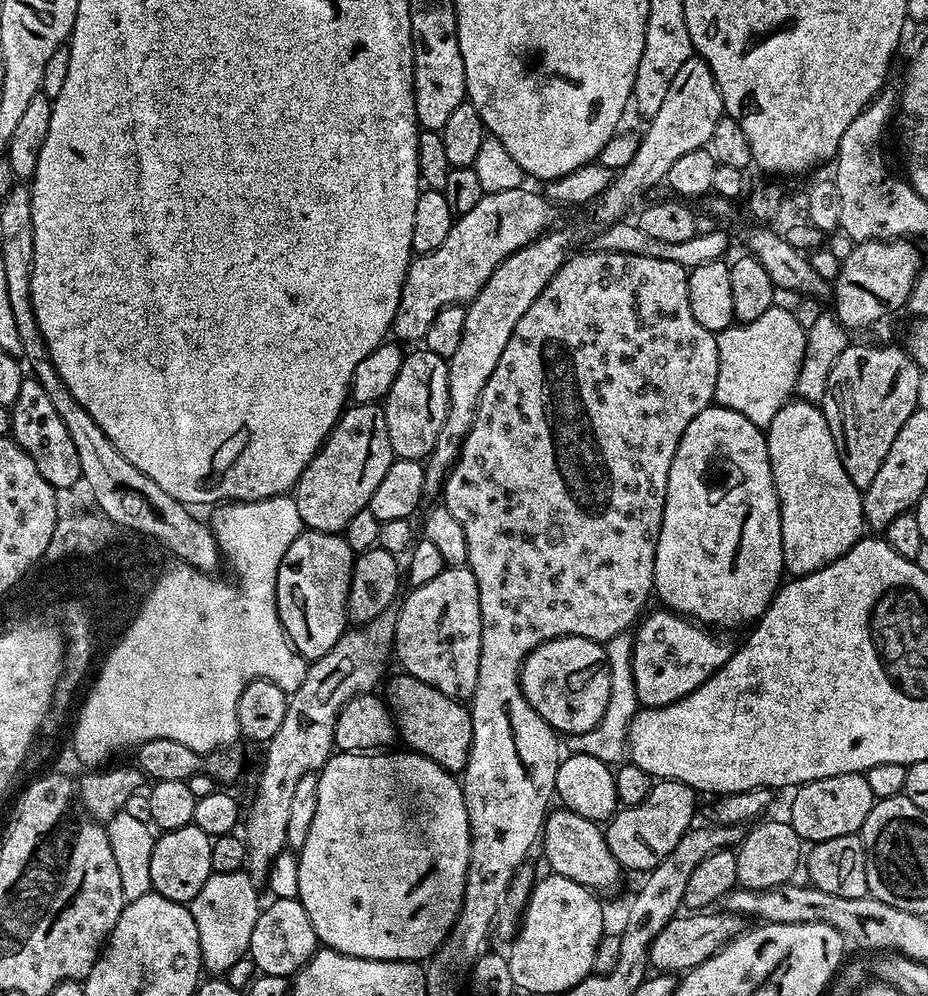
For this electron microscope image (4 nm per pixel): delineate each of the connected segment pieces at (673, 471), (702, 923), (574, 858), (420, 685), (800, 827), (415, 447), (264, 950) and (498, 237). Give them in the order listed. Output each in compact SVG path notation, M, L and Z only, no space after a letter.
M710 406L686 426L686 434L682 434L682 442L678 442L678 450L674 454L674 462L670 462L670 478L666 482L666 502L662 514L662 526L656 539L654 554L654 574L652 587L655 595L665 609L671 610L685 618L691 618L704 626L716 628L740 628L743 624L755 625L760 615L767 610L768 604L781 587L780 575L785 575L784 555L782 554L782 522L780 521L780 499L774 486L772 467L768 457L768 437L761 428L750 422L749 418L736 413L732 409Z
M700 910L695 914L680 914L671 920L654 938L648 955L648 963L660 974L683 974L706 962L724 945L731 943L742 932L741 917L727 914L722 910Z
M563 806L549 811L544 817L542 845L544 856L555 875L570 878L582 886L592 889L597 894L605 894L620 880L622 869L620 863L610 854L610 846L606 846L604 828L597 821L582 818L582 814L574 814Z
M399 674L388 684L388 696L386 703L388 711L392 713L393 721L401 741L405 740L407 747L420 756L430 758L438 766L442 766L453 774L463 773L468 764L470 750L472 749L472 713L461 701L453 699L452 696L442 694L434 686L422 682L418 678L407 674Z
M863 772L838 774L802 784L791 796L792 809L786 813L786 819L792 829L800 835L801 841L812 846L826 842L827 839L859 833L861 826L866 822L866 814L870 814L874 803L870 794L870 782L866 782Z
M419 348L418 351L412 354L411 352L407 353L398 372L398 377L395 379L394 386L385 396L382 406L386 414L392 453L397 459L419 461L427 459L437 442L438 432L442 428L442 423L448 417L448 398L449 370L447 359L425 348Z
M298 898L273 899L271 903L269 908L268 905L261 907L258 922L254 922L254 931L250 933L248 956L255 964L257 973L292 978L318 950L314 925L310 923L310 914L306 914Z
M521 186L514 190L502 190L501 192L485 192L484 197L478 202L478 206L474 206L474 210L470 210L470 214L462 214L455 217L450 234L446 234L446 242L442 242L442 246L438 246L438 250L434 250L430 254L425 256L416 256L412 263L408 266L408 273L404 279L404 285L402 286L402 294L400 295L400 304L396 307L396 312L392 315L392 326L390 329L391 335L395 337L397 341L405 342L404 340L418 340L423 341L427 334L428 327L434 322L434 318L439 314L443 308L450 307L452 305L467 305L474 299L477 294L482 290L482 286L486 286L486 282L490 278L490 274L494 274L494 270L498 270L498 266L502 262L506 262L506 258L510 258L510 254L514 254L518 250L522 250L528 244L532 244L534 241L540 239L553 227L552 224L556 220L556 212L558 212L557 205L553 204L548 199L547 195L541 194L540 196L536 192L531 192L528 186Z

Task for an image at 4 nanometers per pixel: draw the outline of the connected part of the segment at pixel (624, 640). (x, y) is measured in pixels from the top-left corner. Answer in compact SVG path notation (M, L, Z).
M620 633L605 643L605 660L610 670L610 698L599 726L586 734L571 736L567 748L571 753L586 753L609 766L619 765L627 753L629 724L640 709L637 691L634 690L632 670L632 641L627 633Z

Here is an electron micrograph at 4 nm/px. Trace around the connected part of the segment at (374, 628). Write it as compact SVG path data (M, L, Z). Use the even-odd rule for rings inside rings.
M390 607L367 626L345 631L330 651L309 663L302 686L290 693L282 727L274 738L266 741L265 748L268 749L264 752L264 766L260 770L256 805L249 812L247 809L242 820L242 835L248 855L246 871L254 881L267 881L268 871L288 848L286 826L290 826L290 810L294 806L298 782L319 773L334 755L334 726L338 722L338 714L355 696L371 693L375 689L372 687L379 682L388 664L388 656L390 660L394 652L396 614L397 609Z

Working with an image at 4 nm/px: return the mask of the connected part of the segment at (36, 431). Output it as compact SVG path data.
M24 378L18 398L10 407L11 439L26 453L38 466L38 474L50 482L50 486L57 490L72 488L81 483L80 463L78 450L74 450L74 438L70 438L70 430L66 430L66 422L54 410L54 402L46 395L46 390L35 378Z

